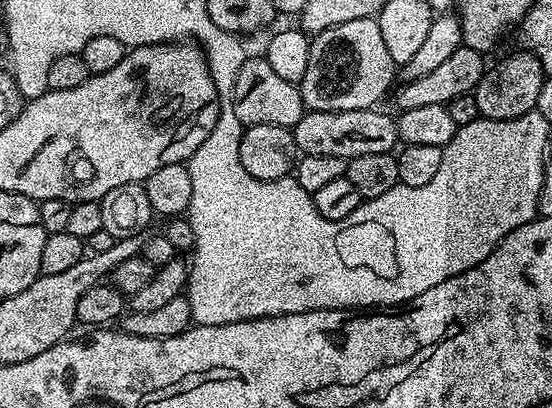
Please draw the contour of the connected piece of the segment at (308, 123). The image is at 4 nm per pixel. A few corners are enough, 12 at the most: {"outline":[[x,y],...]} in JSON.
{"outline":[[381,109],[310,111],[292,127],[301,155],[387,153],[397,120]]}

